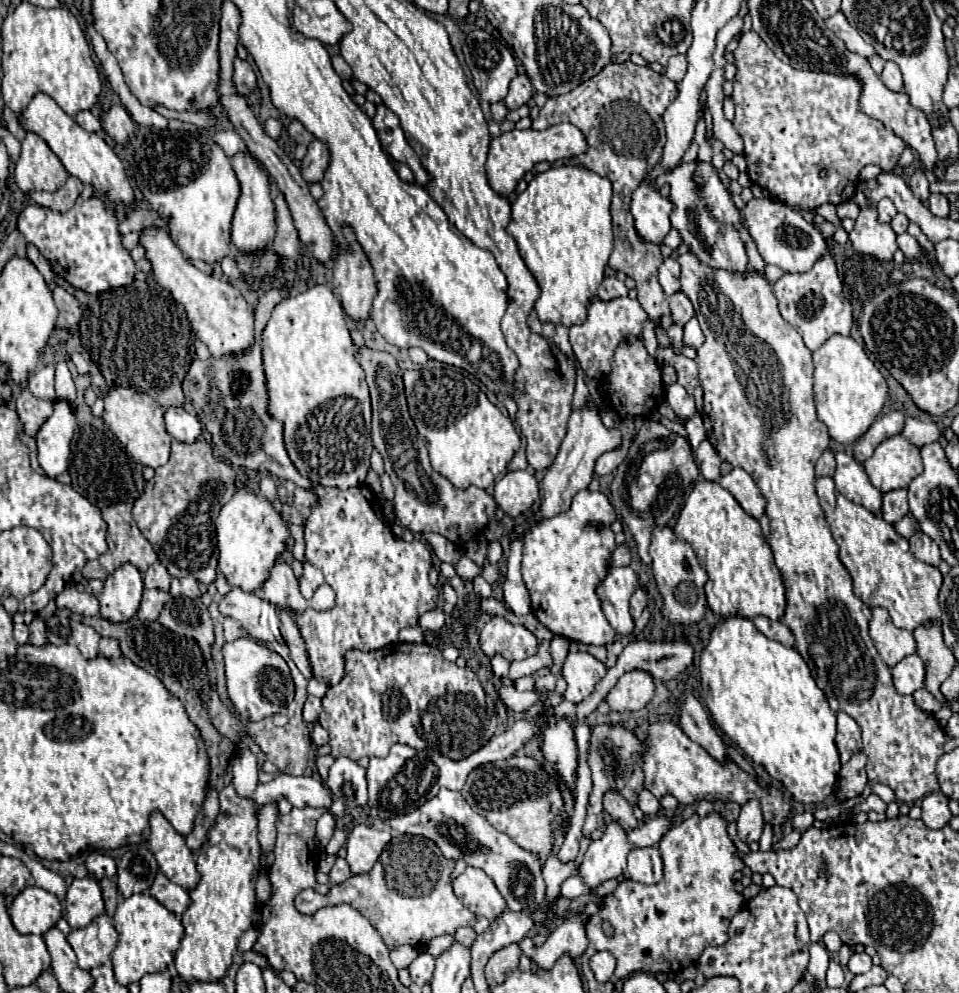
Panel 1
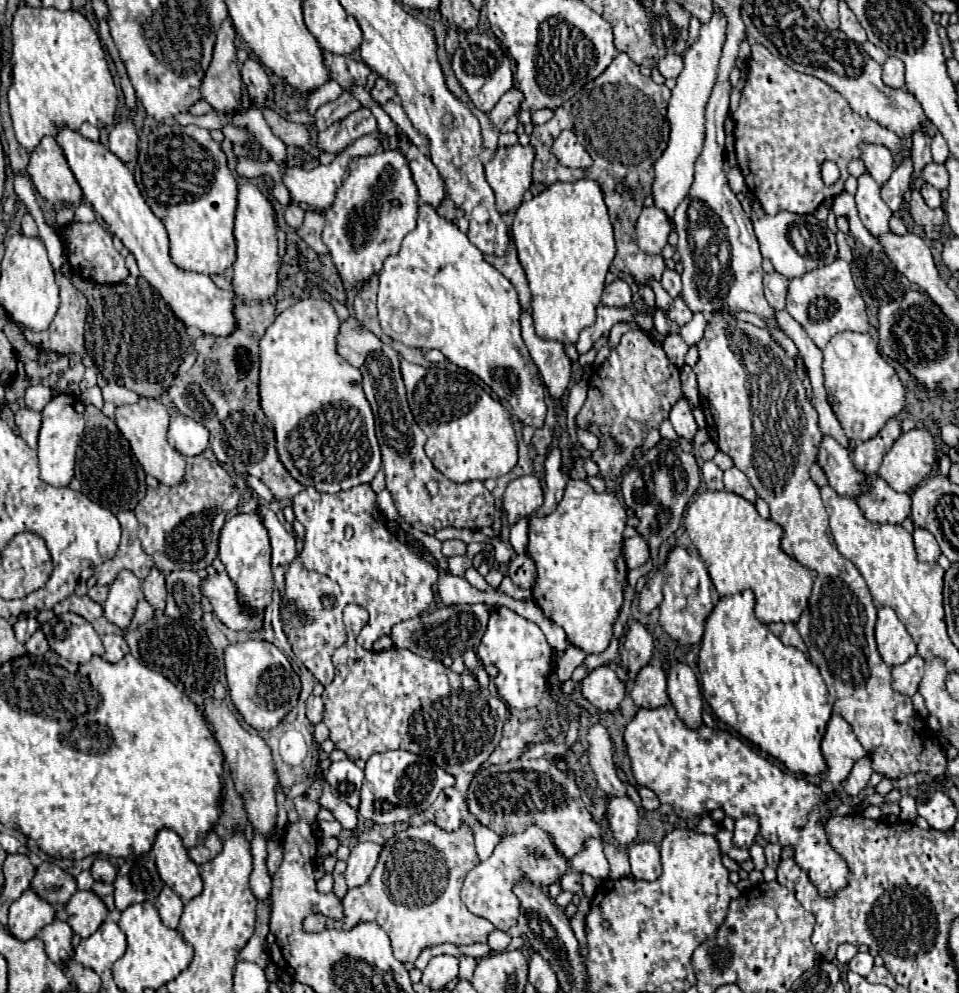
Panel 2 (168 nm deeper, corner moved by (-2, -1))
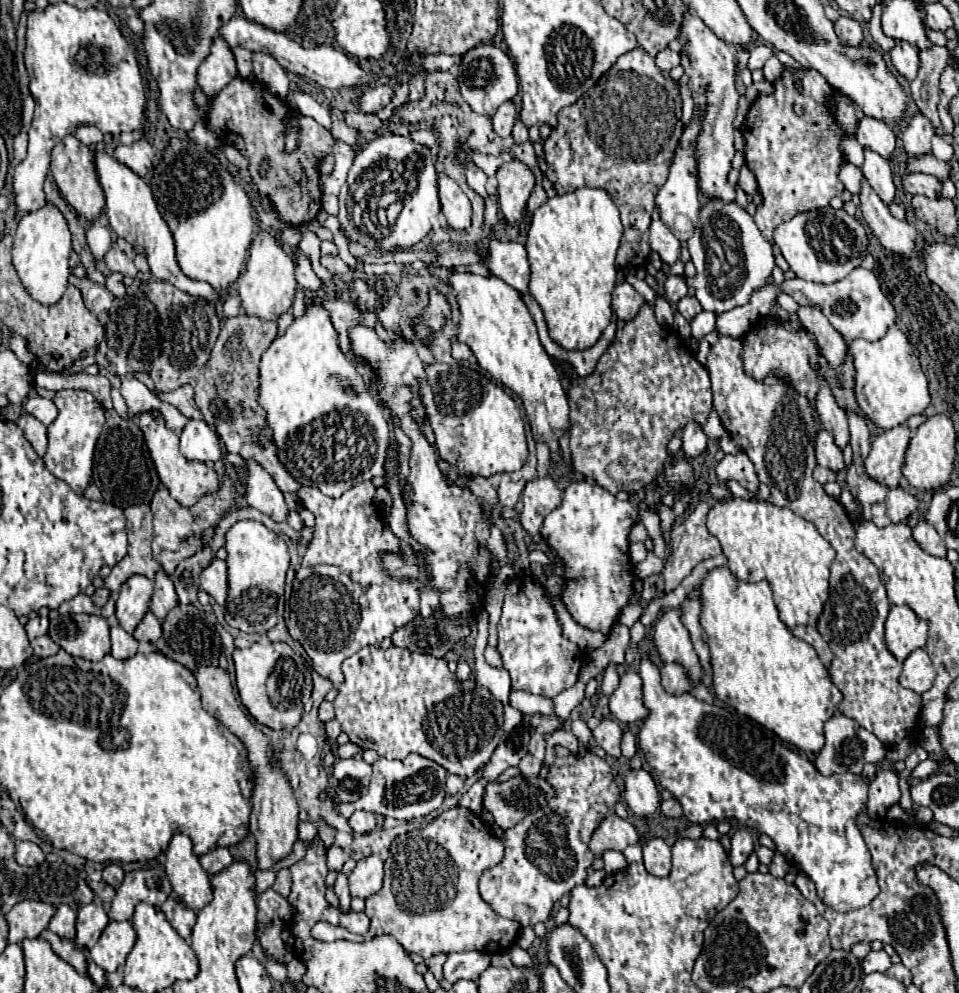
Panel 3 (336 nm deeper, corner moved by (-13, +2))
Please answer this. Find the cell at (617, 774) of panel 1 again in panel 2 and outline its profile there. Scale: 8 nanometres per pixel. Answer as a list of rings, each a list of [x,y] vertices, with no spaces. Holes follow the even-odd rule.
[[[588,838],[588,842],[584,842],[580,854],[572,858],[572,868],[594,878],[608,878],[608,860],[598,838]]]

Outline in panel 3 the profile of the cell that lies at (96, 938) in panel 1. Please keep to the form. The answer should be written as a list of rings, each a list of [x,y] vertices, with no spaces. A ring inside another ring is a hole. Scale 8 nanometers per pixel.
[[[111,921],[101,939],[89,949],[89,955],[105,973],[113,973],[125,963],[135,945],[135,937],[135,929],[129,921]]]

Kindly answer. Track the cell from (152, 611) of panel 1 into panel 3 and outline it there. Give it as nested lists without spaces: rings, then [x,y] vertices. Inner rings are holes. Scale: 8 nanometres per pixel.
[[[151,611],[143,617],[143,621],[133,631],[133,637],[141,643],[153,643],[155,639],[159,639],[159,635],[161,635],[161,625]]]

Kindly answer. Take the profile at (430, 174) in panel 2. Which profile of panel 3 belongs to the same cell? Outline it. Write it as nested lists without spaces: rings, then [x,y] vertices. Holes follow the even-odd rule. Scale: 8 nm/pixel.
[[[439,173],[439,199],[449,227],[453,231],[465,231],[471,225],[471,201],[445,173]]]

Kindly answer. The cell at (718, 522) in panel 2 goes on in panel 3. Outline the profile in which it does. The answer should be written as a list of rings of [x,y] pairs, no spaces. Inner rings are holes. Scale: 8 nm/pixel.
[[[731,499],[711,507],[707,529],[719,539],[729,559],[729,569],[741,581],[767,579],[771,583],[781,621],[789,629],[797,625],[817,625],[823,605],[829,599],[829,569],[835,551],[813,523],[767,501]]]

